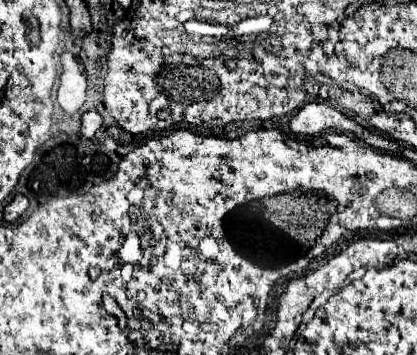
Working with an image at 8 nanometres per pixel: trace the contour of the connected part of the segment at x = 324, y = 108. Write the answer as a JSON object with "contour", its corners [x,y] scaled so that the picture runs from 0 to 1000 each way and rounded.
{"contour":[[[777,287],[734,293],[710,327],[700,327],[695,366],[705,377],[763,377],[777,366],[801,366],[801,372],[844,372],[854,383],[873,383],[878,372],[844,332],[835,332],[815,310],[791,304]]]}

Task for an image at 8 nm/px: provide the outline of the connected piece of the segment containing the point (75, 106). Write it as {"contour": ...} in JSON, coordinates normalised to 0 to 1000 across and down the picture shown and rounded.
{"contour":[[[168,146],[149,152],[149,192],[139,293],[158,321],[177,321],[206,287],[206,208],[187,192],[187,175]]]}

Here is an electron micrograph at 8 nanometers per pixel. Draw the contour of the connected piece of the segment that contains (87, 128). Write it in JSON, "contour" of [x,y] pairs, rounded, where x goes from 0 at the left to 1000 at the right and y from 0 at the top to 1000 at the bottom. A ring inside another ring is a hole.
{"contour":[[[201,315],[197,321],[197,383],[206,389],[225,389],[230,366],[245,355],[245,332],[235,315]]]}

